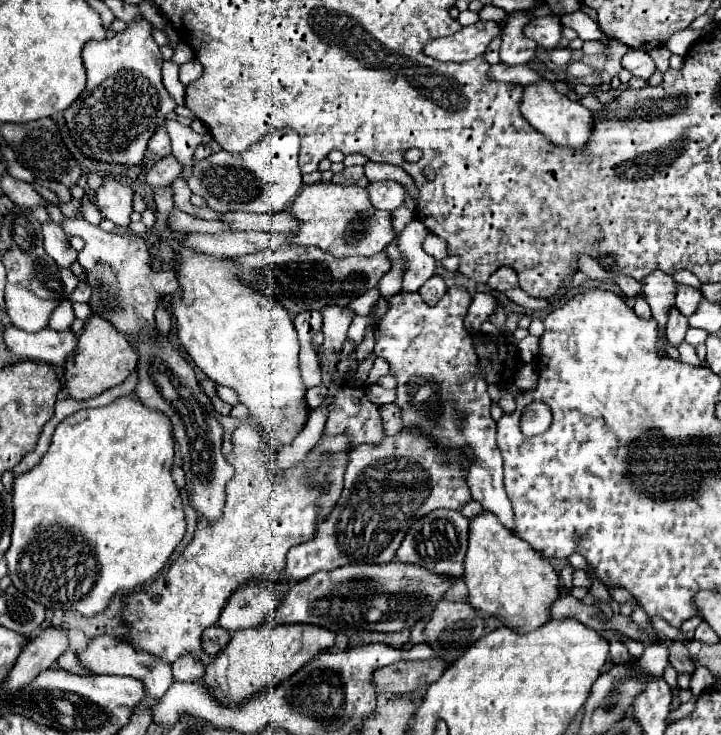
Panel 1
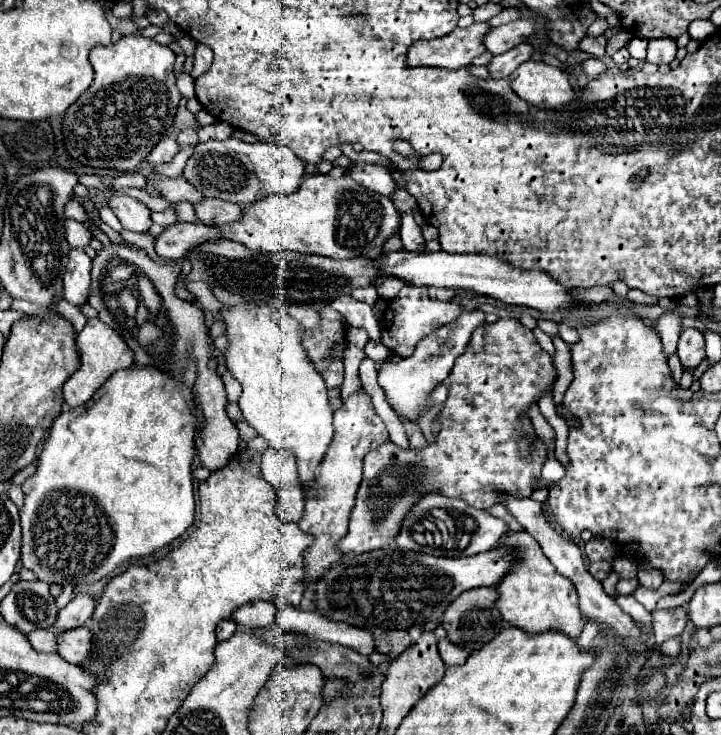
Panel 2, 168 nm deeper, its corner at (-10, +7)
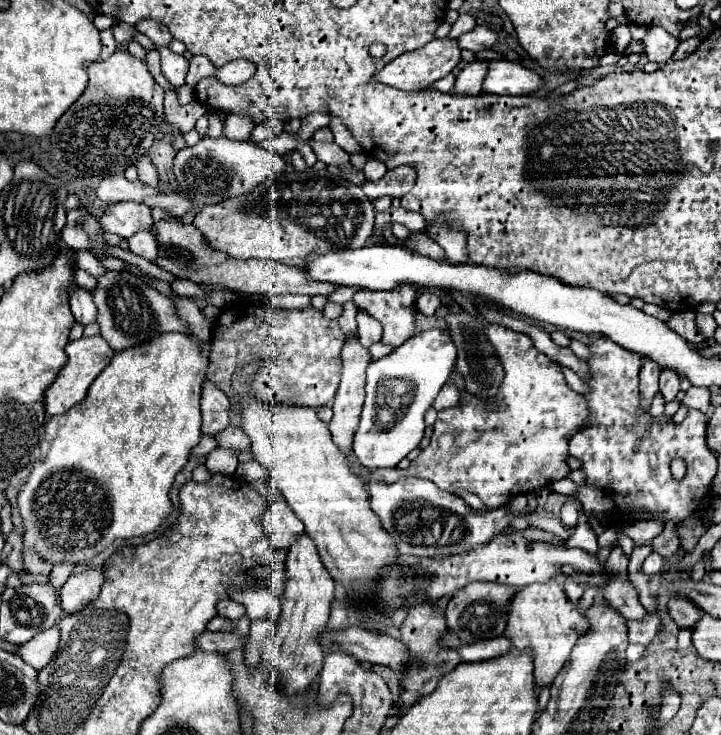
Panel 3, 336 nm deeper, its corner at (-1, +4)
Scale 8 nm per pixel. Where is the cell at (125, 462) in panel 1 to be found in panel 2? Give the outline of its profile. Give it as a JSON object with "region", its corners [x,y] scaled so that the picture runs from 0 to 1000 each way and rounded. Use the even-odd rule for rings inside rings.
{"region":[[[269,495],[261,498],[258,509],[252,512],[252,528],[244,517],[239,517],[233,509],[225,509],[216,501],[191,501],[183,498],[178,503],[166,503],[161,509],[155,509],[155,514],[150,514],[144,520],[144,525],[139,528],[139,533],[133,533],[133,539],[108,555],[100,555],[97,561],[86,561],[72,582],[69,582],[69,593],[61,601],[61,612],[53,623],[53,639],[47,648],[42,648],[33,659],[33,688],[28,691],[28,707],[31,707],[31,767],[33,773],[44,776],[53,789],[64,792],[64,795],[80,795],[80,797],[119,797],[119,795],[130,795],[141,786],[147,786],[150,781],[155,781],[164,770],[180,765],[180,762],[191,762],[191,759],[202,759],[208,754],[214,754],[216,748],[233,743],[239,735],[244,735],[250,727],[255,727],[266,710],[269,710],[269,667],[266,667],[266,623],[269,623],[269,588],[272,588],[272,571],[266,566],[266,522],[272,514],[272,503]]]}

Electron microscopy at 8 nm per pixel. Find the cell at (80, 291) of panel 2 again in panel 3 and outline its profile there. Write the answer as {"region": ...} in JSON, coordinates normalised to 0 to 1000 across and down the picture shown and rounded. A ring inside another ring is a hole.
{"region":[[[112,390],[98,393],[98,423],[104,429],[104,437],[112,442],[123,442],[135,437],[135,418],[129,412],[129,404],[123,396]]]}

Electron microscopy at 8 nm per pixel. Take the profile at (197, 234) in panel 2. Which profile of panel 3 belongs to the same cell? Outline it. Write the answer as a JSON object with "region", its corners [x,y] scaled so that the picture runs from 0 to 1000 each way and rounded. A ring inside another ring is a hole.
{"region":[[[207,312],[187,317],[184,322],[176,325],[176,331],[179,331],[179,341],[198,350],[198,352],[212,355],[218,350],[218,328]]]}

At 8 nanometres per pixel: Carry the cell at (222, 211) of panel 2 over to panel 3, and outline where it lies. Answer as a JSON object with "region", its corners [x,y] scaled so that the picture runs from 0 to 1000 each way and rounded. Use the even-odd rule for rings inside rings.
{"region":[[[215,263],[201,268],[198,276],[209,284],[226,284],[234,293],[245,293],[245,295],[251,295],[259,284],[270,282],[257,265],[248,265],[248,263]]]}

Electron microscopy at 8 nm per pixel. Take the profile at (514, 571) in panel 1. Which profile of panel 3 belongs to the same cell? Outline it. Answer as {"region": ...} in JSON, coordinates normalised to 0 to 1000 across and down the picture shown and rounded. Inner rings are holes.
{"region":[[[770,788],[759,793],[739,793],[723,801],[712,812],[706,831],[709,834],[703,839],[700,867],[712,872],[717,886],[736,886],[736,894],[742,897],[742,932],[745,935],[767,932],[773,916],[789,897],[792,883],[800,875],[803,864],[820,856],[814,839],[806,837],[798,823],[792,823],[792,818],[784,812],[781,801]]]}

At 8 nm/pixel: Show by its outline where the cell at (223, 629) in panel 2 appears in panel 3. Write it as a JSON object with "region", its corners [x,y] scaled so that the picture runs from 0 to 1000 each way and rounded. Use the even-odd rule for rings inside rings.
{"region":[[[295,839],[287,848],[287,856],[290,859],[323,859],[323,848],[318,842],[309,842],[309,839]]]}

